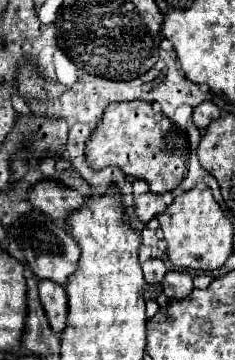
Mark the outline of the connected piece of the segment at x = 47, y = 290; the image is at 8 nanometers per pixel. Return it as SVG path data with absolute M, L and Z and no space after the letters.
M39 280L39 296L53 332L63 332L67 320L67 294L51 280Z

